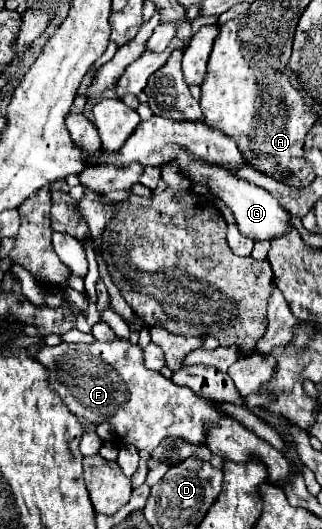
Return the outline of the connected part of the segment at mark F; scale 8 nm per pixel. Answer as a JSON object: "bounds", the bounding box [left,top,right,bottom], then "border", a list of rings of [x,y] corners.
{"bounds":[36,339,224,451],"border":[[[116,339],[110,343],[94,341],[92,345],[60,343],[56,347],[42,347],[36,353],[36,359],[48,369],[52,391],[58,393],[62,403],[76,417],[84,417],[94,425],[100,425],[102,421],[112,423],[118,439],[122,443],[134,443],[138,449],[154,451],[158,443],[166,437],[182,437],[192,445],[200,445],[206,441],[204,421],[218,421],[220,417],[224,417],[224,413],[214,407],[214,401],[198,399],[198,395],[194,395],[190,389],[178,387],[170,383],[170,379],[162,377],[158,371],[146,369],[140,345],[132,345],[128,339]]]}

